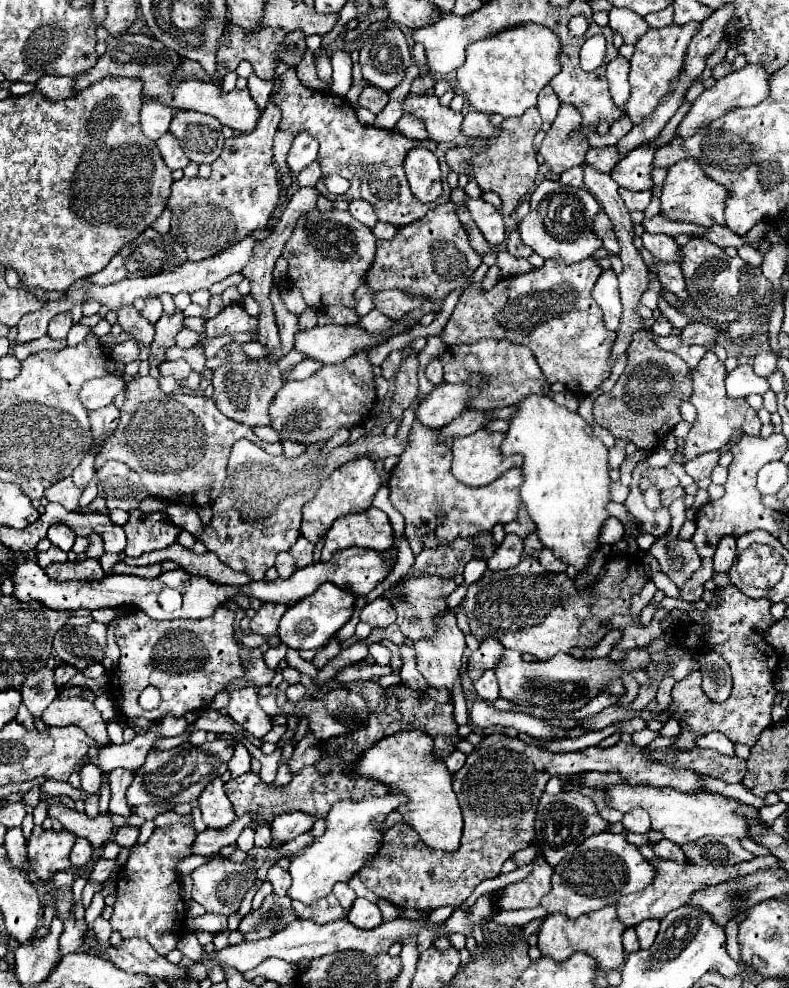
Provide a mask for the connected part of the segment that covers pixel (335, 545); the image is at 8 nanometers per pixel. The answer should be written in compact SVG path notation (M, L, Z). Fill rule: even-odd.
M371 506L367 512L359 512L359 516L343 516L343 520L335 520L335 528L327 532L323 542L321 562L331 560L335 552L351 546L383 552L393 544L393 528L387 514Z

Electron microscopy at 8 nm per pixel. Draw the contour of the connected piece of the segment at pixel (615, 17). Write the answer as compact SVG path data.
M613 8L609 12L609 28L621 34L625 44L635 44L649 30L643 18L639 18L635 12L625 8Z

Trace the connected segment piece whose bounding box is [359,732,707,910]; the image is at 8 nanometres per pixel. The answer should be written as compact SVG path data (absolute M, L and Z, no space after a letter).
M493 732L475 746L463 768L453 774L453 792L465 820L461 848L455 852L429 848L419 840L419 834L413 828L398 823L385 832L379 854L361 868L359 878L371 892L403 910L435 910L441 906L457 908L471 896L477 884L487 878L497 878L501 874L501 864L509 856L533 842L535 804L551 776L613 770L631 786L669 786L683 794L707 792L701 784L703 776L699 772L671 768L665 762L651 760L641 752L641 748L625 744L623 740L611 748L583 748L579 752L553 754L543 748L523 744L519 738L509 738L503 732Z

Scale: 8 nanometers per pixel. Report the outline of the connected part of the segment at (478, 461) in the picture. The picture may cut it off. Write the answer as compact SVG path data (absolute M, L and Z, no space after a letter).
M479 430L471 436L463 436L459 440L453 440L453 464L451 464L451 474L467 484L467 486L487 486L491 484L493 480L497 480L503 472L507 472L509 468L515 468L521 464L521 456L511 456L511 458L505 458L499 450L501 442L503 442L505 434L501 432L487 432L487 430Z

